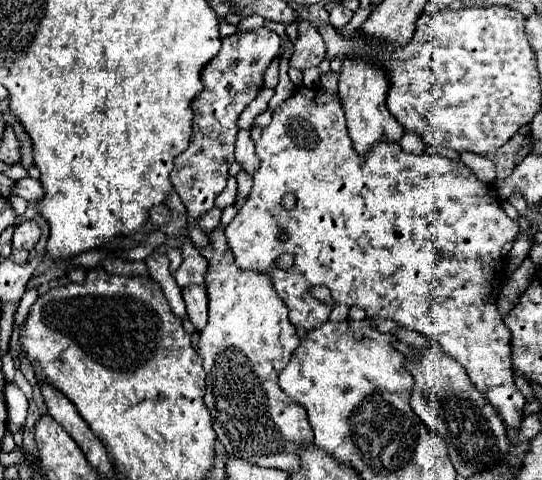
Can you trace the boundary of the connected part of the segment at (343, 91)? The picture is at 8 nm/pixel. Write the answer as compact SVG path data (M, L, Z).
M353 62L343 64L339 74L339 90L337 96L343 104L343 112L347 118L347 128L353 140L353 146L357 154L367 156L369 150L379 142L399 142L405 134L403 126L389 114L385 106L385 94L387 94L387 78L383 70L377 70L377 66L369 66L369 62Z

